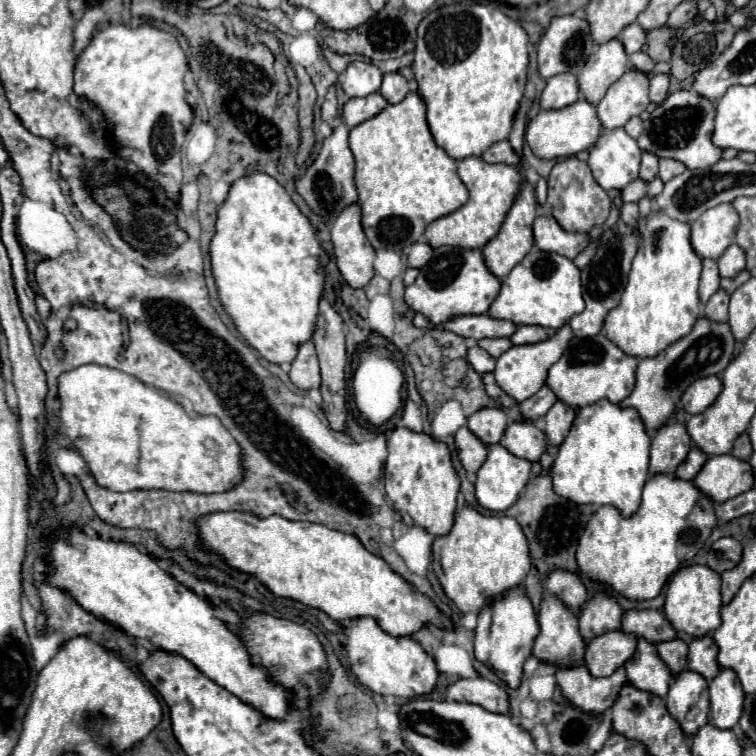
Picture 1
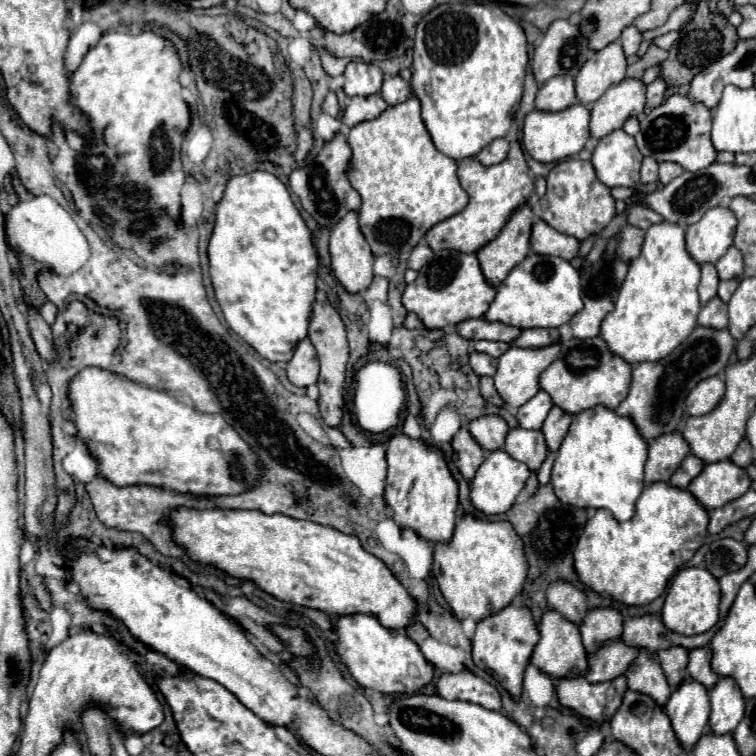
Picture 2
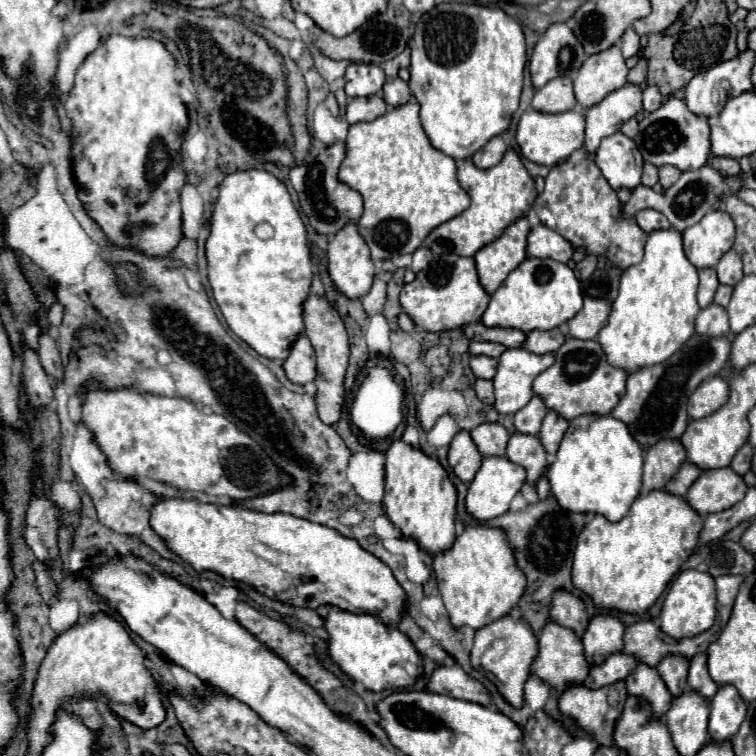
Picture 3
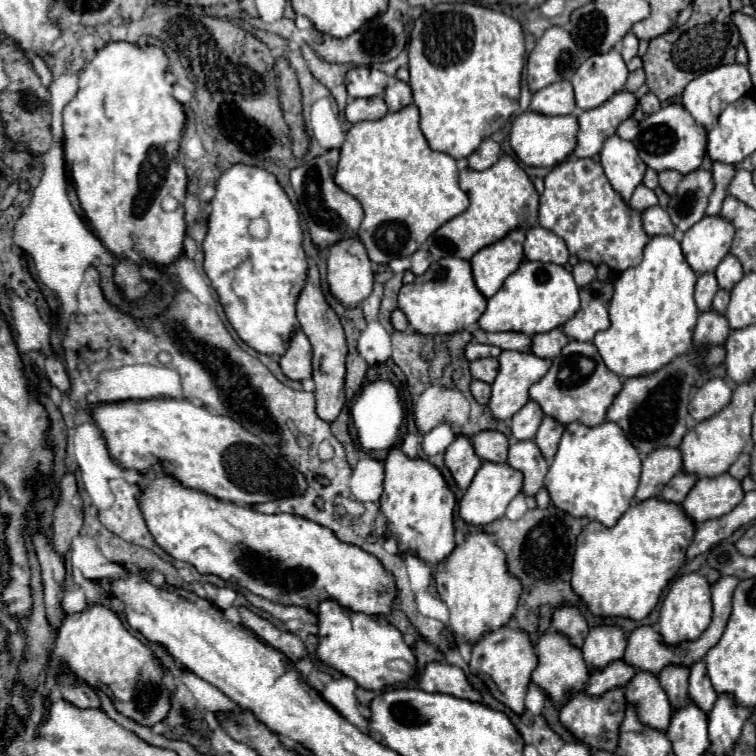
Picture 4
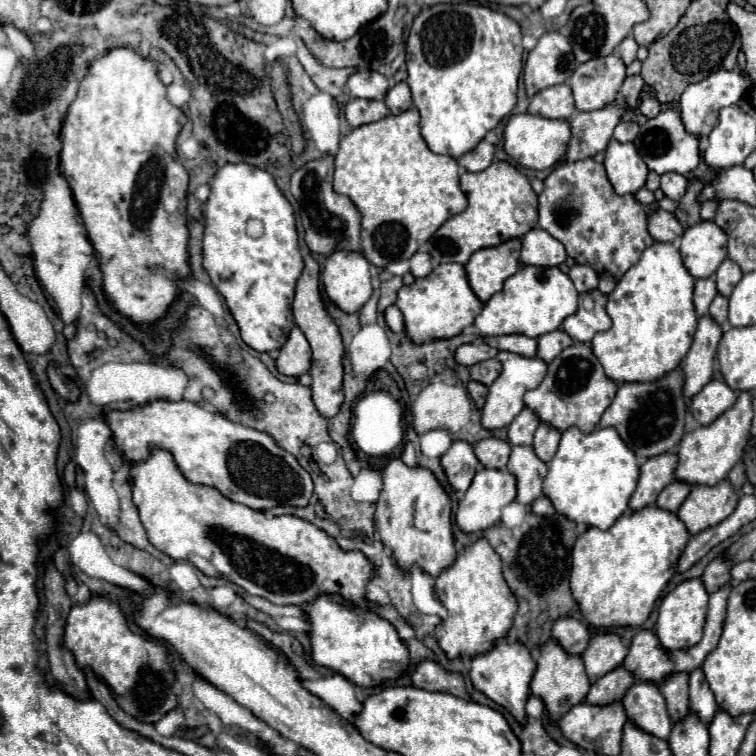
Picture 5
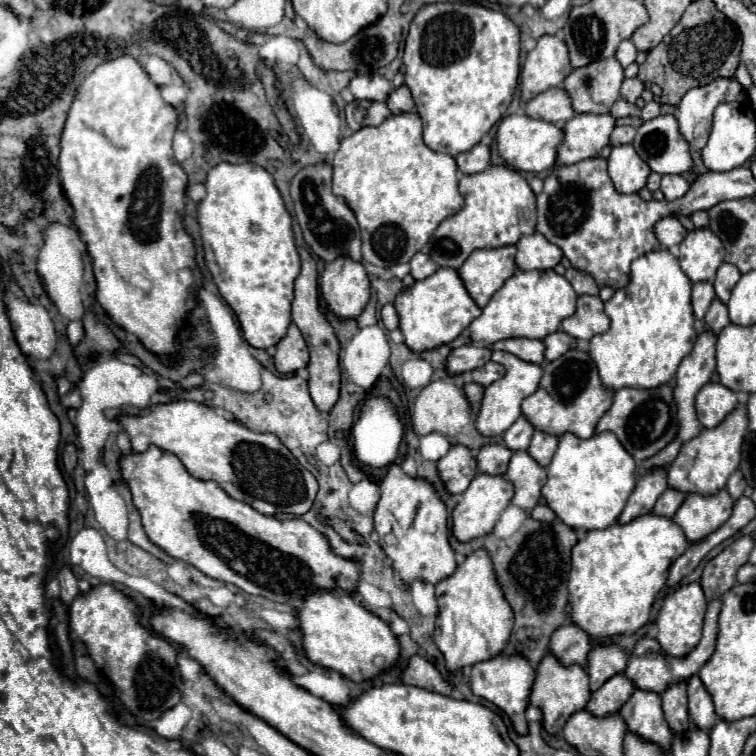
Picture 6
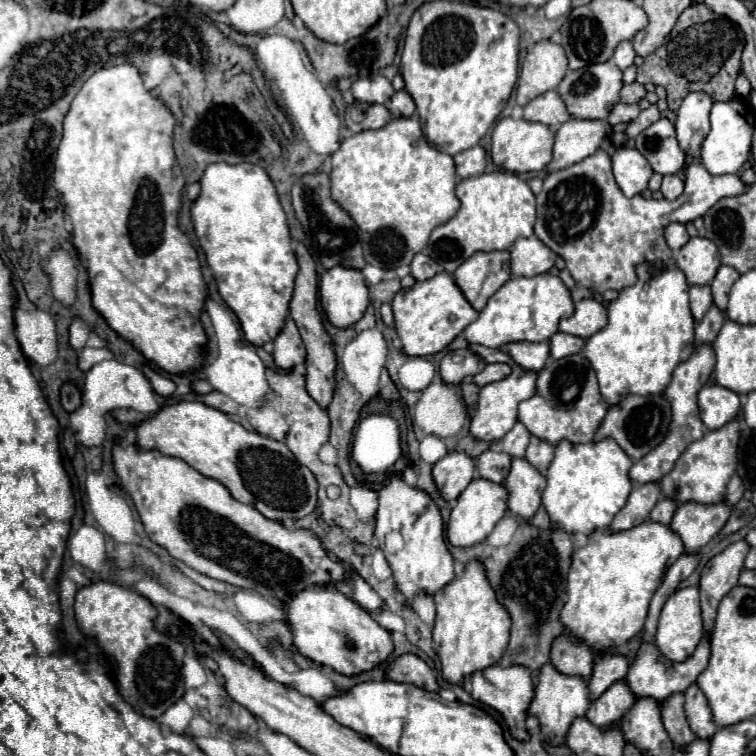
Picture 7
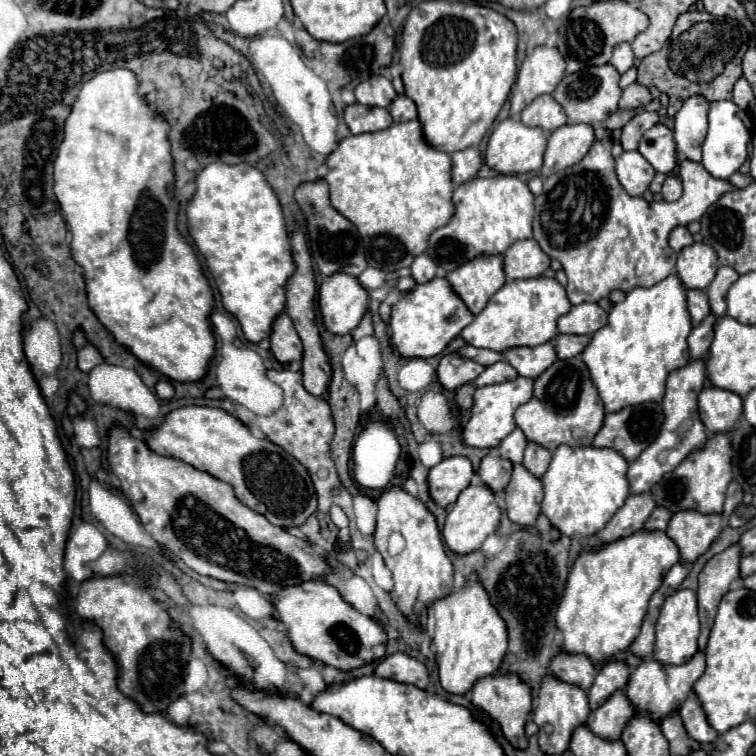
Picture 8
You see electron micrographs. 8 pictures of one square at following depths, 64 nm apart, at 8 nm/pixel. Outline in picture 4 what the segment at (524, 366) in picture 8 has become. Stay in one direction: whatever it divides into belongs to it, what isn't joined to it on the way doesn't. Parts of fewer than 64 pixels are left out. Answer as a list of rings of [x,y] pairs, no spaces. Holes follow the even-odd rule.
[[[476,328],[472,332],[472,338],[482,344],[500,346],[502,350],[520,350],[520,352],[528,352],[528,340],[530,340],[530,336],[522,332],[484,332],[482,328]]]

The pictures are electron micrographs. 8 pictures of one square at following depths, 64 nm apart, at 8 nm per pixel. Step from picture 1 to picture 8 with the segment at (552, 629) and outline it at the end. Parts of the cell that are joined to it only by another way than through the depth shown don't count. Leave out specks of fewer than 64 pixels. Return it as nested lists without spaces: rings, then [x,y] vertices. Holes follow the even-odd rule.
[[[546,674],[536,696],[536,706],[532,710],[532,720],[538,724],[540,748],[546,754],[562,754],[570,744],[570,736],[574,728],[586,722],[588,712],[590,712],[590,706],[588,706],[586,690],[582,690],[576,684],[568,684],[564,680],[556,680],[556,676],[552,674]]]

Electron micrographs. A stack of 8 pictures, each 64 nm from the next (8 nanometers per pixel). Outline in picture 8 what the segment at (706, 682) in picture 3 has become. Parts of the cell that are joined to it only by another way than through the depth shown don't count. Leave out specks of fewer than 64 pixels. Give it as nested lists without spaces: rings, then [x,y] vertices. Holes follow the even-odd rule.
[[[692,690],[688,694],[688,698],[684,700],[684,704],[680,706],[680,716],[684,720],[684,726],[688,728],[688,734],[700,742],[700,744],[712,744],[718,736],[718,732],[708,724],[706,712],[702,708],[702,702],[698,698],[698,694]]]

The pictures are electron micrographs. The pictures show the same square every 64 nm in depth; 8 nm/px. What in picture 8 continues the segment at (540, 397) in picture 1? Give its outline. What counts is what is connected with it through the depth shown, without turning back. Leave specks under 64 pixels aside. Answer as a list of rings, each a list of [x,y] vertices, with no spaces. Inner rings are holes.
[[[516,428],[516,430],[512,430],[512,432],[500,442],[498,452],[500,452],[502,458],[510,460],[512,464],[518,464],[518,462],[522,462],[526,444],[528,444],[528,440],[526,440],[524,432],[520,432],[520,428]]]

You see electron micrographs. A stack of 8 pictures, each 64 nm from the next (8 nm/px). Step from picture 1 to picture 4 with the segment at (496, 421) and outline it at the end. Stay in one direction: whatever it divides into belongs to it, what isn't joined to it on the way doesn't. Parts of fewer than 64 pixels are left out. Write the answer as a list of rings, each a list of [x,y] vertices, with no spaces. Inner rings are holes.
[[[480,430],[472,436],[476,454],[486,462],[504,462],[508,454],[508,438],[500,430]]]

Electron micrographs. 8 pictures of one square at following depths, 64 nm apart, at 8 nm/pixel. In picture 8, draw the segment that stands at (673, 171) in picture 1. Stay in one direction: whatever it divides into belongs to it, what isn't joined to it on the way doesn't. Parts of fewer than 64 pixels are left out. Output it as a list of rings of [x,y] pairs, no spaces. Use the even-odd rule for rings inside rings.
[[[668,176],[668,178],[664,180],[664,184],[662,184],[662,196],[664,196],[664,200],[668,200],[668,202],[678,200],[678,198],[682,196],[682,182],[680,182],[680,178]]]

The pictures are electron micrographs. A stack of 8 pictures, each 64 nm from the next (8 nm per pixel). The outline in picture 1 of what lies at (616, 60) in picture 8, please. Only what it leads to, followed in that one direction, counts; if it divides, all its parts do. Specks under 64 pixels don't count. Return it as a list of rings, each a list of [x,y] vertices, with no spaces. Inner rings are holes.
[[[632,22],[628,28],[624,28],[620,32],[618,40],[624,44],[626,52],[632,54],[632,52],[636,52],[636,50],[640,50],[644,46],[644,42],[646,42],[646,30],[638,22]]]

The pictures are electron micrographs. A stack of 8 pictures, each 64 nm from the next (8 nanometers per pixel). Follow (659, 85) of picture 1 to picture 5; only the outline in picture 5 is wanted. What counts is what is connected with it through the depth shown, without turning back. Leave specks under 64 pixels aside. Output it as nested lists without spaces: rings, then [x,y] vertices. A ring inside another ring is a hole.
[[[648,96],[648,98],[644,98],[642,104],[640,104],[640,112],[642,112],[644,116],[652,118],[652,116],[656,116],[656,114],[660,112],[660,102],[658,102],[654,96]]]

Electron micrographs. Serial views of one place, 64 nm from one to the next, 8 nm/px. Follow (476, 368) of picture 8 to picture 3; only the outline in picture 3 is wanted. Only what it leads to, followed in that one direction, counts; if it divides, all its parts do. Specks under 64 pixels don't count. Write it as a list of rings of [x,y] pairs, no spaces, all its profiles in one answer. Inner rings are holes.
[[[472,342],[470,344],[470,354],[484,354],[484,356],[492,356],[492,358],[498,358],[504,350],[506,350],[506,346],[494,344],[494,342]]]

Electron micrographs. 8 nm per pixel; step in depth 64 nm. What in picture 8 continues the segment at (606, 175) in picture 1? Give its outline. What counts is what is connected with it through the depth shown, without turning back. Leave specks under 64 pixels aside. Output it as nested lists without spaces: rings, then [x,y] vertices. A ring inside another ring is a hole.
[[[636,150],[622,152],[616,158],[618,182],[630,196],[642,196],[648,190],[654,174],[656,174],[656,170],[652,168],[652,164]]]

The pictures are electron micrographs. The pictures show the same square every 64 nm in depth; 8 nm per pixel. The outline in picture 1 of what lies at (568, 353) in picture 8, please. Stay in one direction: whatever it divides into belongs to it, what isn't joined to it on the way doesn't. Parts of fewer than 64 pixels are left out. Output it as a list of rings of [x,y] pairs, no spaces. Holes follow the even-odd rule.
[[[518,326],[516,332],[510,336],[512,344],[534,344],[540,340],[546,340],[548,336],[552,336],[554,330],[544,328],[544,326]]]

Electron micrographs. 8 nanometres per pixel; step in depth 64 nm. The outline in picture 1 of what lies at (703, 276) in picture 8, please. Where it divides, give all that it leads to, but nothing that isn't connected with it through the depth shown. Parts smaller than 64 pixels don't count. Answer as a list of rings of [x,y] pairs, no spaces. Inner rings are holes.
[[[718,204],[716,208],[710,208],[692,222],[692,246],[700,258],[712,258],[718,260],[724,250],[734,242],[736,228],[740,224],[740,216],[736,208],[728,204]]]

